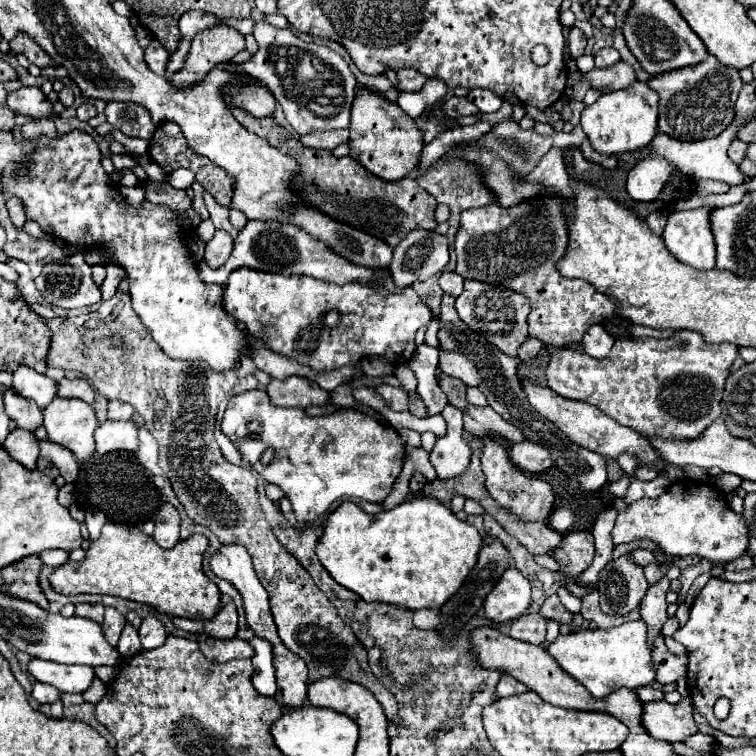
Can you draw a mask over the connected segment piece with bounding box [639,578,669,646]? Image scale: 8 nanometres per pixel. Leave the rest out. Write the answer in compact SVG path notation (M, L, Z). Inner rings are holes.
M661 578L655 584L649 586L647 596L643 598L641 606L639 606L639 614L641 620L647 624L649 628L649 644L653 646L655 636L659 634L659 630L663 628L665 620L667 620L667 602L665 602L665 594L669 590L669 580Z

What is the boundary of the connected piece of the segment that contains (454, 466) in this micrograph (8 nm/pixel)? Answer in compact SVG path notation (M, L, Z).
M448 404L441 412L441 416L447 420L449 432L447 436L437 438L437 444L431 452L431 462L437 470L437 476L449 480L461 476L467 470L471 448L463 438L464 422L461 410Z

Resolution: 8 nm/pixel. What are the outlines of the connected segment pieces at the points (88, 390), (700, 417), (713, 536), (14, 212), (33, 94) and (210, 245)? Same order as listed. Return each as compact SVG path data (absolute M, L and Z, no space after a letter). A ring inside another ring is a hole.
M63 378L61 382L57 382L57 396L59 398L79 398L79 400L85 400L87 404L93 404L95 390L85 380Z
M675 332L671 338L657 340L657 338L619 338L615 340L611 354L603 360L595 360L585 352L561 348L551 354L547 366L547 380L549 388L555 390L559 396L569 400L587 402L621 426L633 428L645 436L667 436L679 440L691 440L707 428L719 414L719 402L723 394L723 384L729 376L729 368L733 360L739 356L735 344L707 344L697 332Z
M673 482L659 498L641 498L617 516L611 532L613 544L649 540L657 546L655 564L671 564L677 558L697 554L707 560L731 562L749 546L749 528L743 516L735 514L718 488L706 482Z
M9 198L9 200L7 200L7 208L9 208L9 214L11 214L13 224L21 228L23 222L25 222L25 208L23 208L21 200L19 200L19 198Z
M19 88L7 96L7 106L15 114L25 114L25 116L49 116L53 114L51 102L45 98L41 88Z
M217 230L213 240L209 240L205 244L205 262L211 268L219 268L227 262L227 258L231 256L231 248L233 248L233 240L225 230Z

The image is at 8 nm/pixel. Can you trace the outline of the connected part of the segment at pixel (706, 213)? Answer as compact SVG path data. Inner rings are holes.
M711 208L673 212L667 218L663 240L673 256L697 270L715 268L715 240L711 232Z

